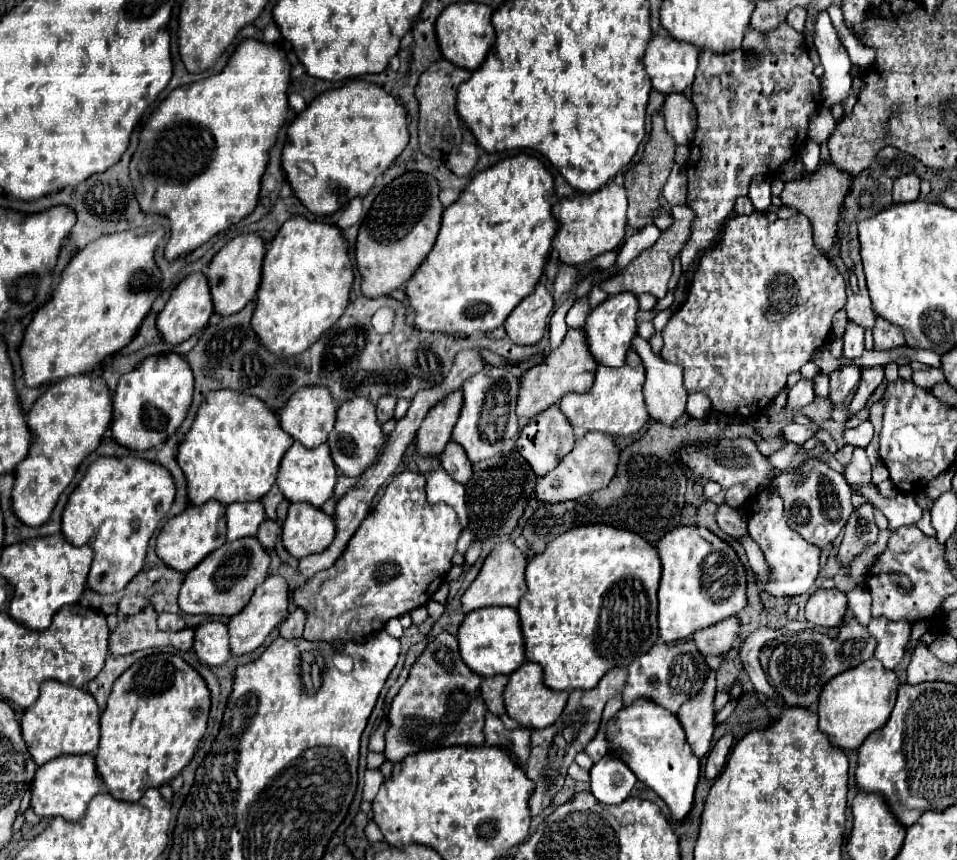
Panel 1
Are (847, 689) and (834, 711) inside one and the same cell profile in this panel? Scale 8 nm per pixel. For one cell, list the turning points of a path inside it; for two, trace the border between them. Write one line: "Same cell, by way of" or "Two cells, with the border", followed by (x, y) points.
Same cell, by way of (842, 701)

